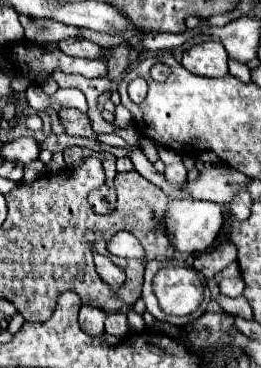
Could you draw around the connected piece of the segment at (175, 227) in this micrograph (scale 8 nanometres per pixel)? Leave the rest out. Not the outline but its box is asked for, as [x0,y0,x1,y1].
[163,199,223,253]

